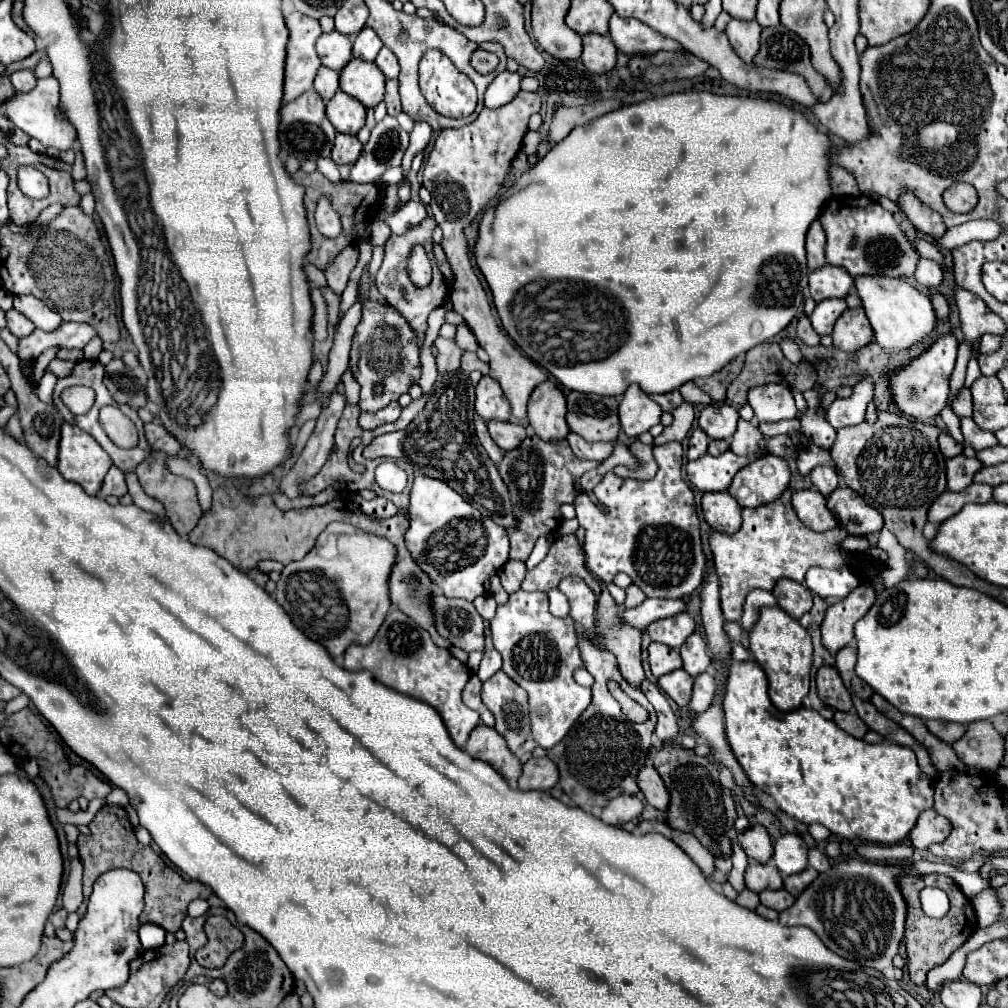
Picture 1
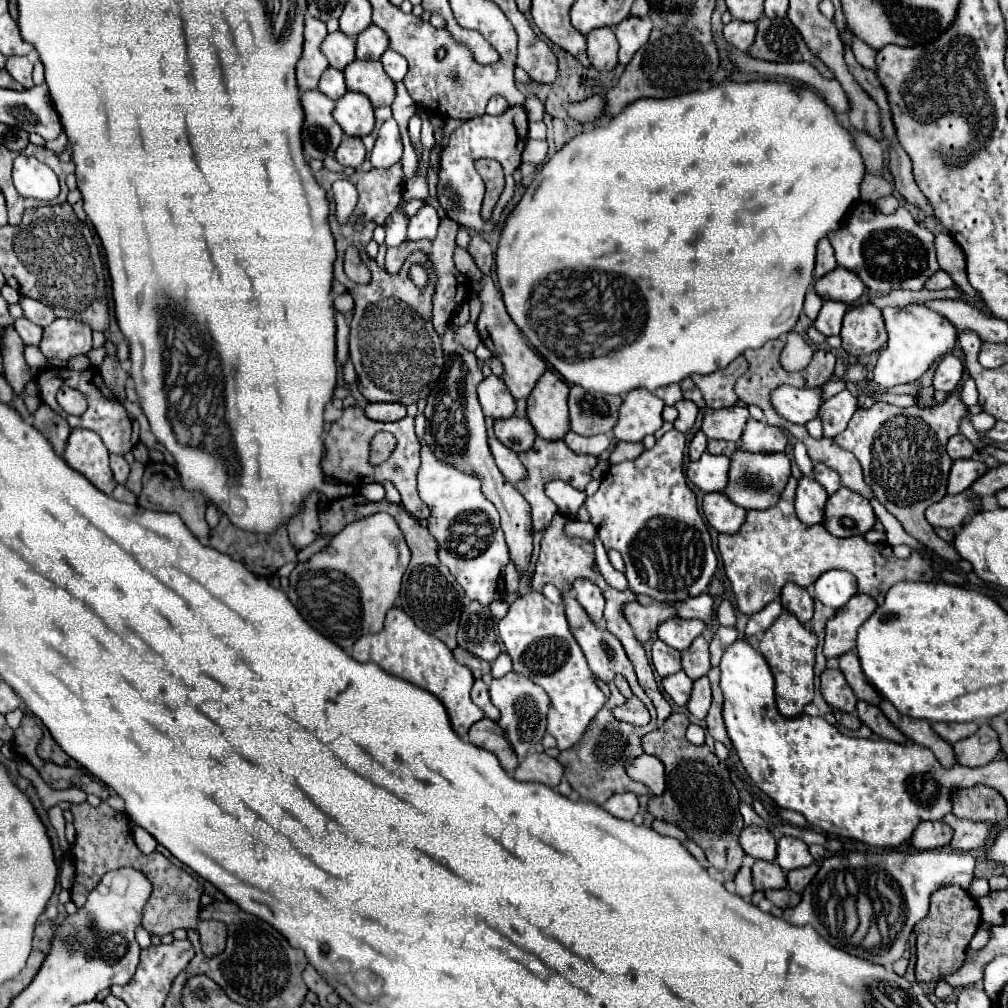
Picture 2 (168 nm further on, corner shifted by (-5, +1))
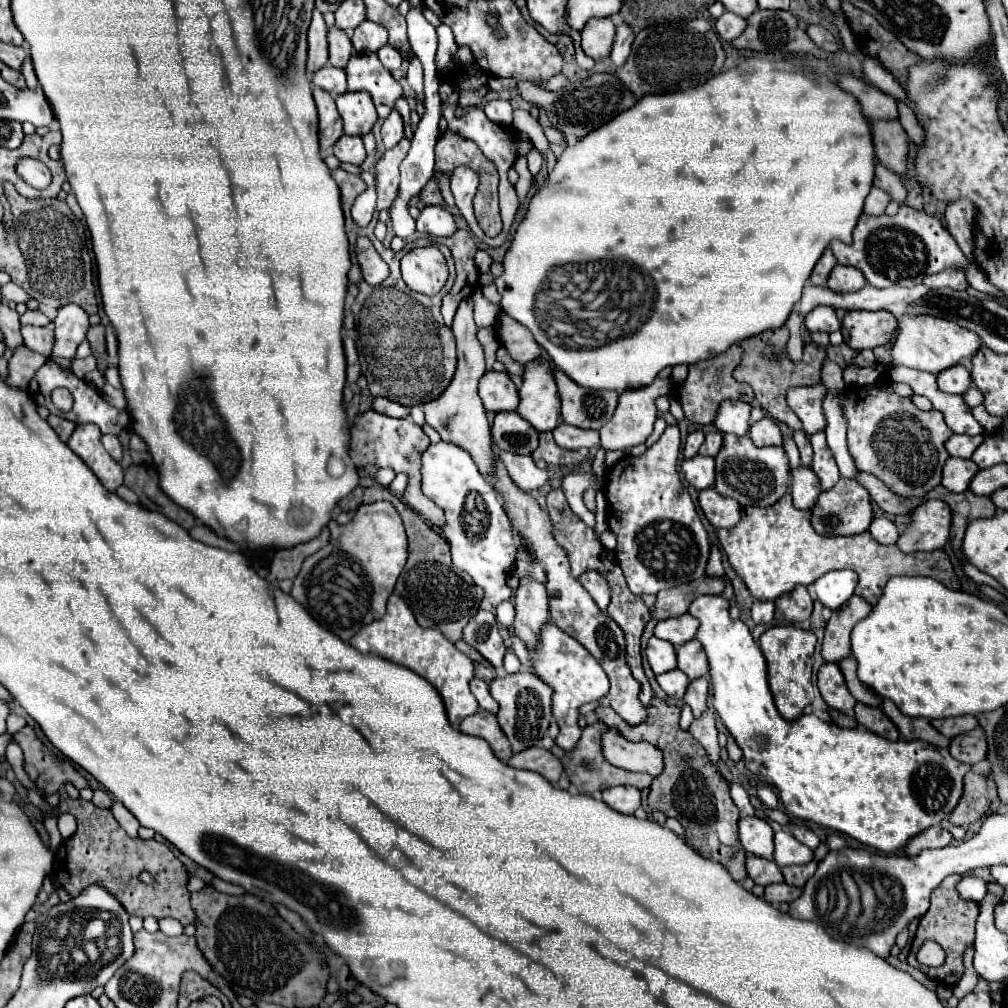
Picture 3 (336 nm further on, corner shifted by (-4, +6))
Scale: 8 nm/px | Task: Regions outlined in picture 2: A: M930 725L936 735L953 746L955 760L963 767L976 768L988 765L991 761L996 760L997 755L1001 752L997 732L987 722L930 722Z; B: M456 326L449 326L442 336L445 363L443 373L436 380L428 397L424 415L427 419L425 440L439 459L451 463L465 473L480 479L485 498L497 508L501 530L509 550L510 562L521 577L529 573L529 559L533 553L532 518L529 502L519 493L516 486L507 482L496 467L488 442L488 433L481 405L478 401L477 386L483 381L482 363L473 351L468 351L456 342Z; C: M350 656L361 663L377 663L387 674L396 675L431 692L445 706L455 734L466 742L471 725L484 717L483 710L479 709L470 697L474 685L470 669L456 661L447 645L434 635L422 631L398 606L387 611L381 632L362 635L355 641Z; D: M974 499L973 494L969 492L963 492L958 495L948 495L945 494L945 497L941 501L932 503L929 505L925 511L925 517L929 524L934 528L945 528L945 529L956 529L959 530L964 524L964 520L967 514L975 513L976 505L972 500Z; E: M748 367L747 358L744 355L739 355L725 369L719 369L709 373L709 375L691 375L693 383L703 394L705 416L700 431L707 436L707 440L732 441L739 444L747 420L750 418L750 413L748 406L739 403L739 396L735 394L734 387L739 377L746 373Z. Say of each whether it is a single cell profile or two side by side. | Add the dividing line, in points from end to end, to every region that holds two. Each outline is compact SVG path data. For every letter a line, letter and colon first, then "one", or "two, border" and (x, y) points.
A: two, border (980, 723), (972, 734), (951, 745)
B: one
C: one
D: one
E: two, border (739, 403), (722, 407), (705, 410)

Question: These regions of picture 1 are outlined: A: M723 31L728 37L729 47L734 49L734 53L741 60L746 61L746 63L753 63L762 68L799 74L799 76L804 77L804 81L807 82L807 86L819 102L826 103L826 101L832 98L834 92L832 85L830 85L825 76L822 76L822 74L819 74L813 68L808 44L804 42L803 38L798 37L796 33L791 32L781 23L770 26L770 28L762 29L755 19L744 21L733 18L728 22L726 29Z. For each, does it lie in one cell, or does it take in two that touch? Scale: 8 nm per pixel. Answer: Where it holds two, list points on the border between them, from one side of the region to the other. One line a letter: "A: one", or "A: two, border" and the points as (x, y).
A: two, border (762, 29), (759, 37), (759, 47), (753, 57), (753, 62)

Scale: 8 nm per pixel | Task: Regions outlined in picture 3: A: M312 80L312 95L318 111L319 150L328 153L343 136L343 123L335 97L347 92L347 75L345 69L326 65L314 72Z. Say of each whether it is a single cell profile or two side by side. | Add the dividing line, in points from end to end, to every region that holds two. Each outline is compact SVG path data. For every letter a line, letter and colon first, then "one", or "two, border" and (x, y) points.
A: two, border (313, 85), (325, 89), (334, 97)

